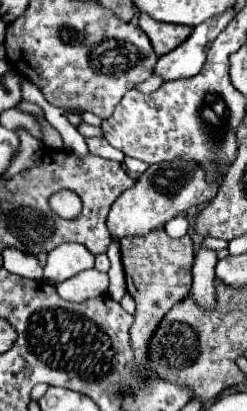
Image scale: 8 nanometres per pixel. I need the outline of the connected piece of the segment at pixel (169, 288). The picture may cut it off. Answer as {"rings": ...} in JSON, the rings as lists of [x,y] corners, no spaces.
{"rings":[[[158,228],[146,236],[124,238],[120,240],[120,246],[122,246],[120,252],[126,270],[126,288],[136,302],[134,324],[130,328],[130,342],[136,352],[136,364],[140,366],[140,372],[144,376],[152,376],[150,368],[146,366],[146,342],[150,340],[150,334],[154,334],[164,314],[174,304],[184,300],[190,292],[190,284],[192,284],[190,266],[194,262],[194,244],[188,234],[174,240],[164,232],[164,228]]]}

